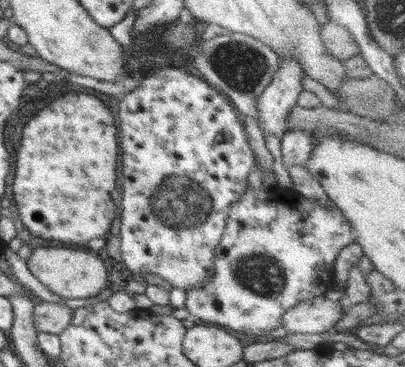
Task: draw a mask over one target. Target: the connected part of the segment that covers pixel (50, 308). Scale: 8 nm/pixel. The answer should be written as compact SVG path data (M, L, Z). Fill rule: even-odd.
M39 302L34 304L34 324L39 333L60 333L69 325L72 309L65 304Z

